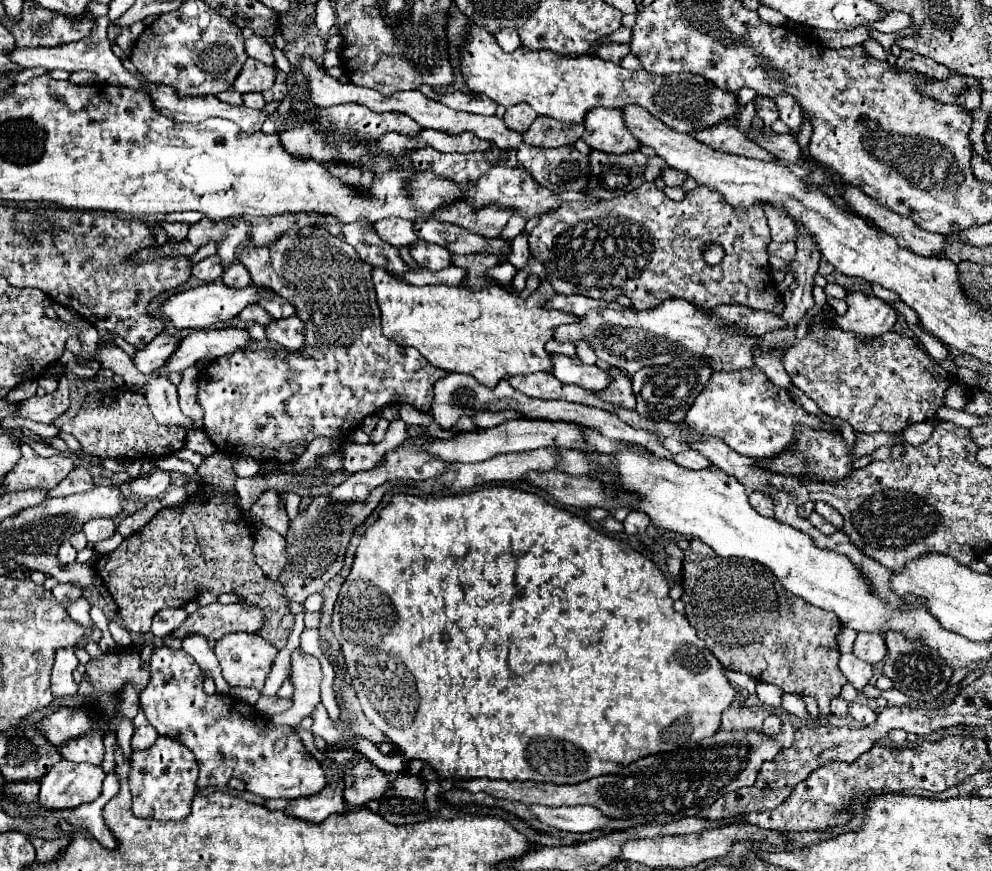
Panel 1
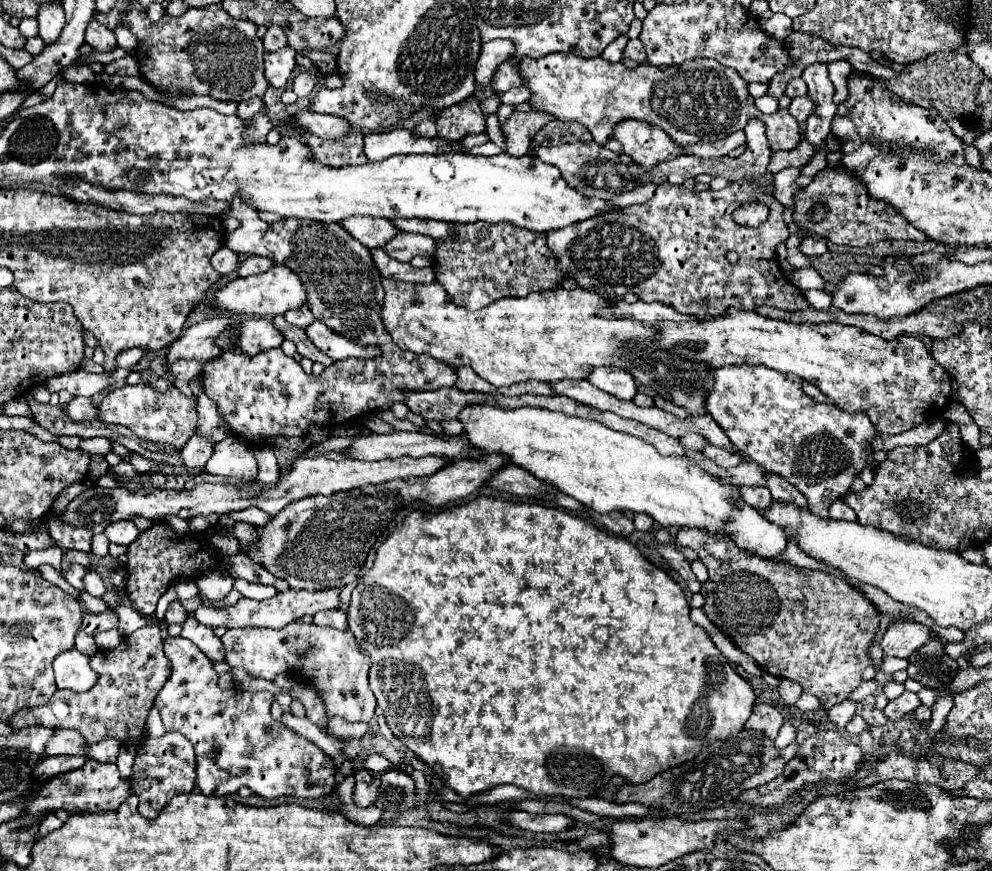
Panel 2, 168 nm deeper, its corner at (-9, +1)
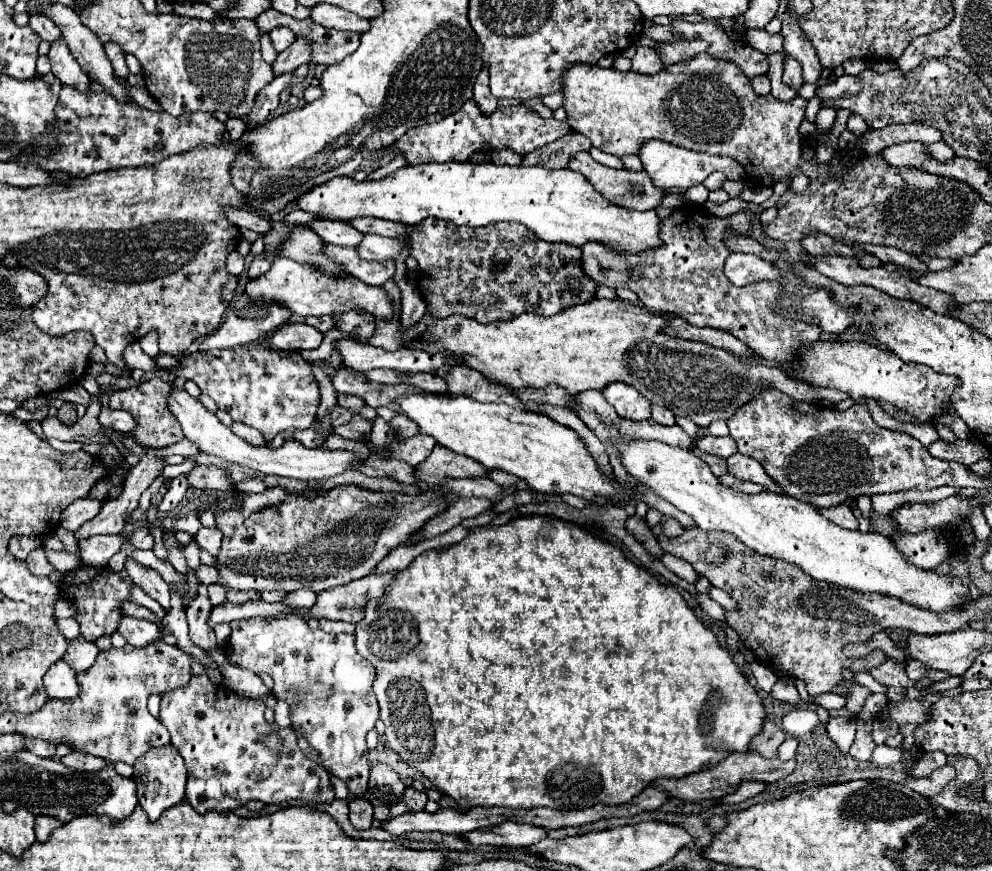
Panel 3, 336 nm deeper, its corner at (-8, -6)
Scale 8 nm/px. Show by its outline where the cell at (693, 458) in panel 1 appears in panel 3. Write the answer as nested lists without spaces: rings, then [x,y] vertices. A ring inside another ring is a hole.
[[[738,452],[732,454],[728,458],[728,472],[732,476],[736,476],[738,480],[750,480],[750,482],[756,482],[756,484],[764,486],[770,492],[782,494],[780,488],[776,486],[776,482],[772,482],[772,478],[768,478],[768,474],[760,466],[760,462],[752,460],[750,456],[744,456],[744,454],[738,454]]]

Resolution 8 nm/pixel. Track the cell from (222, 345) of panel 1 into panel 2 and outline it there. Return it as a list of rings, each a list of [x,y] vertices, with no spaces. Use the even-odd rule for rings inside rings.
[[[245,319],[239,327],[239,339],[235,343],[229,343],[229,339],[223,335],[217,339],[217,345],[223,351],[241,347],[245,353],[257,355],[261,351],[279,347],[283,341],[285,341],[283,333],[273,325],[271,319]]]

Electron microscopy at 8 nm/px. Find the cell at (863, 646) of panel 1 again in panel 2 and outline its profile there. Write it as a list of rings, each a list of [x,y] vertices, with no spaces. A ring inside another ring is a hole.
[[[913,621],[893,623],[885,631],[885,635],[881,639],[881,647],[883,647],[885,655],[907,657],[907,655],[913,655],[913,651],[921,649],[921,645],[925,645],[931,637],[933,637],[933,633],[925,625],[919,625]]]

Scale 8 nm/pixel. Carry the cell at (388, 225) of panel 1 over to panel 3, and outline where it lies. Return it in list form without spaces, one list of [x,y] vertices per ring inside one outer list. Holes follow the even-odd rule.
[[[314,220],[312,230],[324,238],[328,244],[344,246],[344,248],[358,248],[364,234],[352,228],[348,222],[332,222],[332,220]]]

